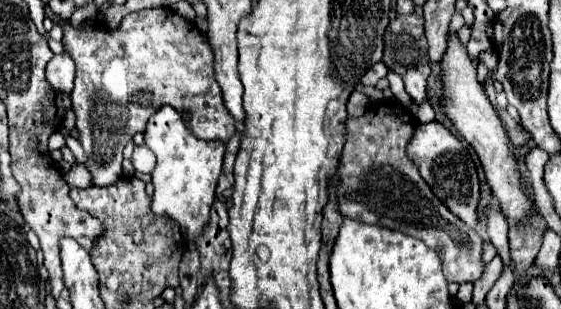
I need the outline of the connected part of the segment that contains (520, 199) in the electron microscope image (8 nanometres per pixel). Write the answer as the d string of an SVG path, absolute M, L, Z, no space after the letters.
M451 35L447 39L447 51L443 61L439 63L439 67L443 69L443 91L445 91L445 111L449 115L449 119L455 123L455 127L459 129L459 133L471 143L471 147L477 151L481 165L485 169L487 181L491 185L493 195L497 197L501 211L507 215L507 219L511 223L519 223L525 221L533 211L535 205L531 203L531 197L525 193L523 185L521 185L521 177L517 171L517 159L509 147L509 137L507 131L501 123L501 119L497 117L495 109L491 107L483 87L477 81L477 71L473 61L467 55L467 49L459 43L457 35Z

